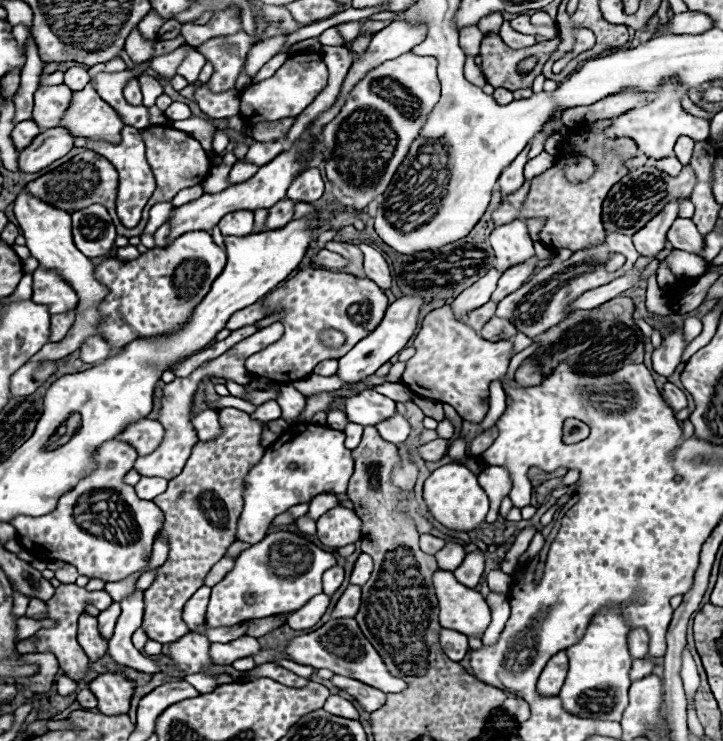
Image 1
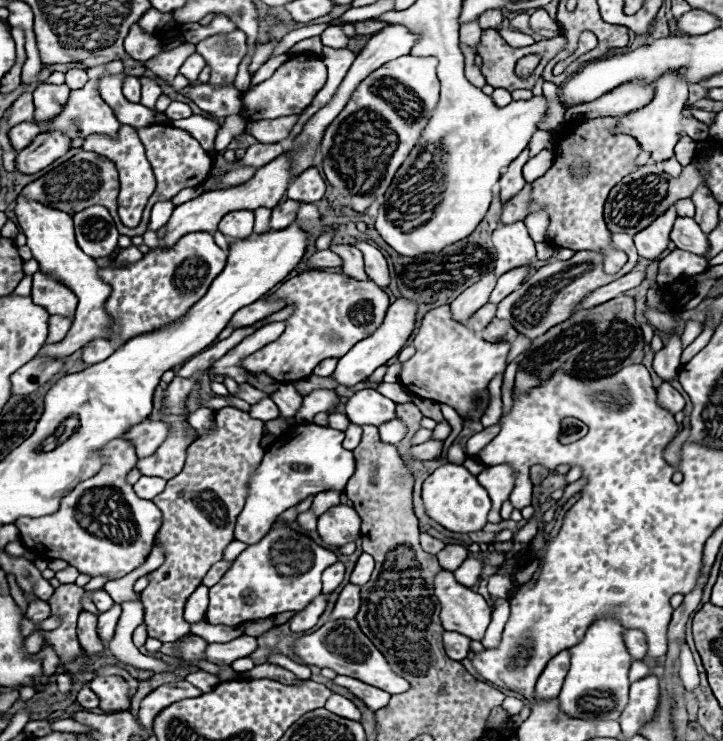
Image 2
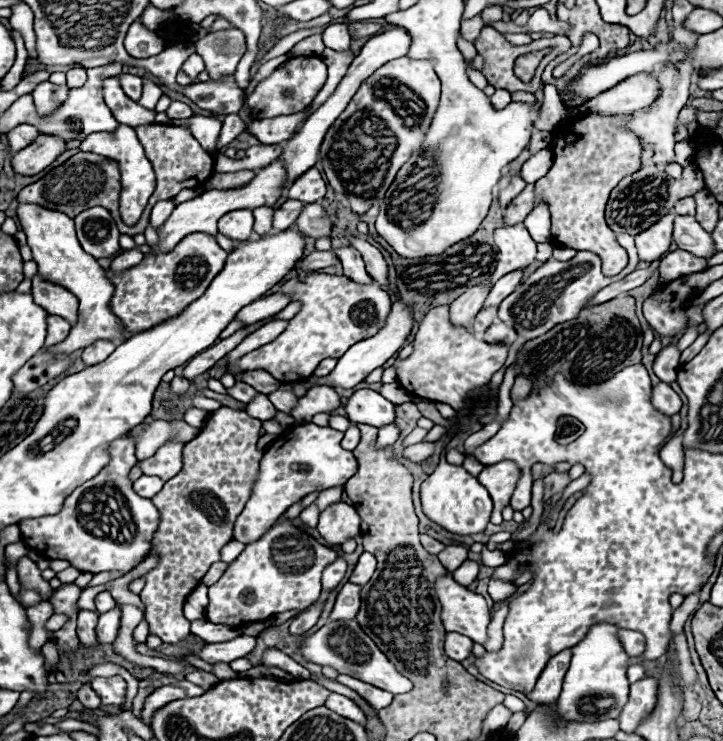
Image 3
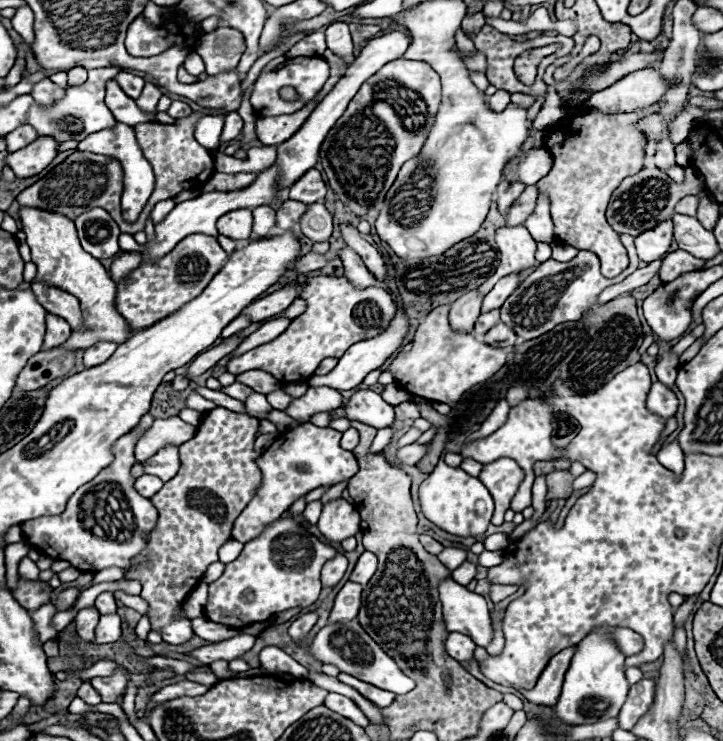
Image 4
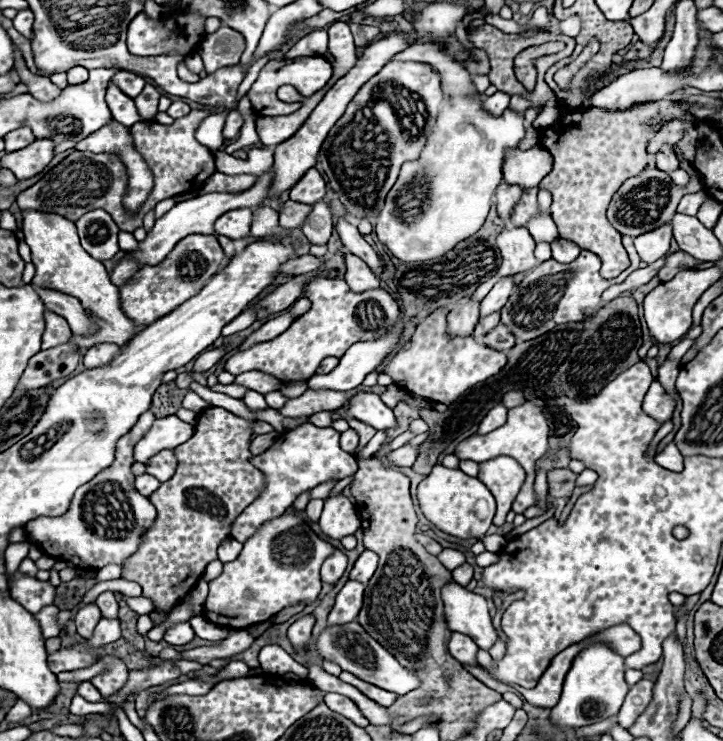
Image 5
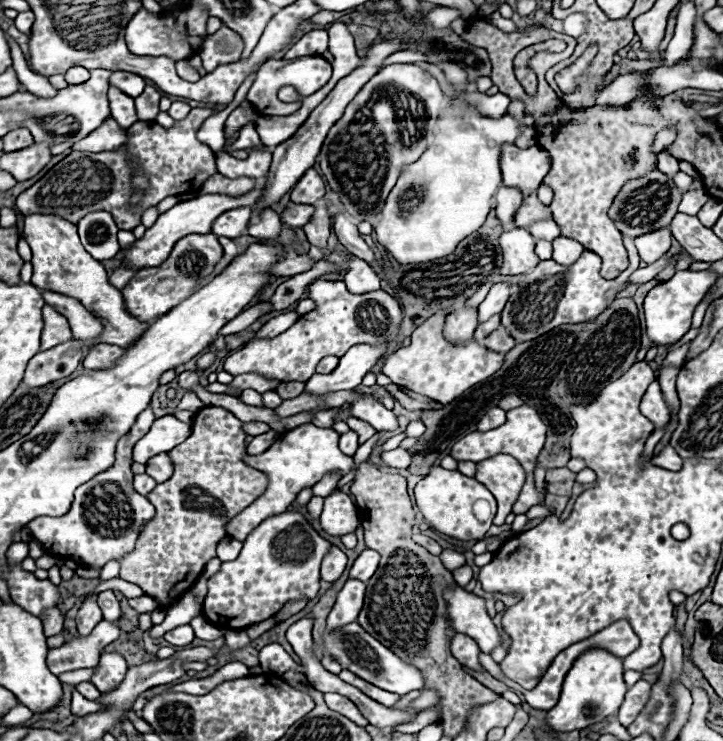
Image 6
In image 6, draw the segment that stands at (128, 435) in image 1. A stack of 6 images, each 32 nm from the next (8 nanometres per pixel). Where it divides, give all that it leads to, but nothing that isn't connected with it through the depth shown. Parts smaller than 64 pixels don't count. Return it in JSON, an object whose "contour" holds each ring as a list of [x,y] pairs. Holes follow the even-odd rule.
{"contour":[[[174,416],[156,418],[148,434],[134,444],[134,462],[146,464],[148,458],[172,450],[174,446],[178,446],[178,442],[186,440],[188,436],[190,436],[190,424],[180,422]]]}

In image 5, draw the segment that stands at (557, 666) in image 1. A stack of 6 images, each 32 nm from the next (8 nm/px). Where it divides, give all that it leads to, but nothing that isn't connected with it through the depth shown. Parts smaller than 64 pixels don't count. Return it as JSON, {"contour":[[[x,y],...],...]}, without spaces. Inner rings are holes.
{"contour":[[[580,644],[568,646],[566,650],[562,650],[560,654],[556,654],[550,662],[550,666],[546,668],[546,672],[540,676],[536,688],[532,690],[520,690],[522,696],[526,698],[526,702],[530,702],[532,706],[540,706],[540,708],[552,708],[562,692],[562,682],[566,672],[570,670],[570,664],[574,660],[574,656],[580,652]]]}

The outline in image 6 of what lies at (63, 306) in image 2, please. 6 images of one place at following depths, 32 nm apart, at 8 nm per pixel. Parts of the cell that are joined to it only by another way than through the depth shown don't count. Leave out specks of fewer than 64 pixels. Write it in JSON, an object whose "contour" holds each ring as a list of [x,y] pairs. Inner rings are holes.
{"contour":[[[40,290],[40,294],[48,306],[52,306],[54,310],[58,310],[62,316],[68,318],[74,338],[94,340],[100,336],[102,324],[78,300],[58,294],[58,292],[48,292],[48,290]]]}

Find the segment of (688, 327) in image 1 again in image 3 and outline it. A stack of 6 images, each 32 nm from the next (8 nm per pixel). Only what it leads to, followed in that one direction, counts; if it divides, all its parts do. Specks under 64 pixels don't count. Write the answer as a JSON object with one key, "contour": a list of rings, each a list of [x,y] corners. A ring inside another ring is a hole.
{"contour":[[[688,324],[688,328],[684,330],[684,334],[682,334],[682,336],[680,336],[680,340],[678,340],[680,350],[688,348],[688,346],[696,340],[696,336],[698,336],[698,324]]]}

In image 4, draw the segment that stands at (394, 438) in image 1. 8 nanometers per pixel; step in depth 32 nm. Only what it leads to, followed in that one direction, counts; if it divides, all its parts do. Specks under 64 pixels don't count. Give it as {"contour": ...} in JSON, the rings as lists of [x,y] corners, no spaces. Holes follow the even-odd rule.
{"contour":[[[388,426],[388,428],[380,428],[374,442],[372,442],[372,450],[384,450],[392,440],[394,440],[394,428]]]}

